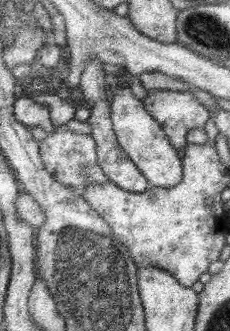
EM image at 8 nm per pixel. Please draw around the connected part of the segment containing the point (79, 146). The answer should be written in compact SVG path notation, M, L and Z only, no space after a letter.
M57 126L51 133L38 143L45 168L60 184L67 186L78 196L85 193L86 185L91 182L103 183L109 181L105 172L97 162L97 144L89 134L76 134L64 127Z

